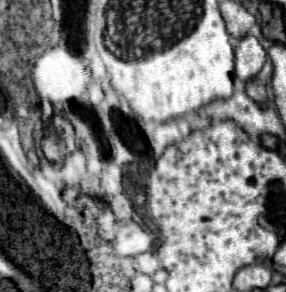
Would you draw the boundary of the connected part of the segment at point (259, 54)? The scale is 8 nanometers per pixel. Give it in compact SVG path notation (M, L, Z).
M246 36L236 44L236 76L246 84L262 70L266 62L266 50L254 36Z

